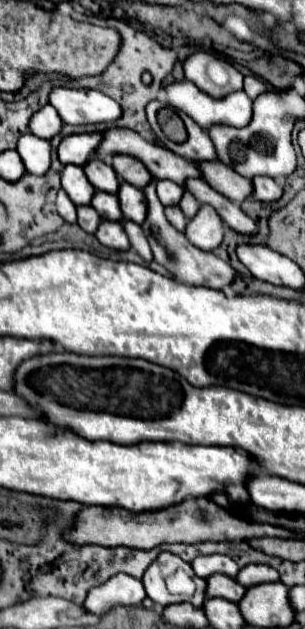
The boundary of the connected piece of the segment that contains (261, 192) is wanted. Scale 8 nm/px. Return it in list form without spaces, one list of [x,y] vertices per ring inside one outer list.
[[[256,176],[252,178],[254,190],[252,190],[252,198],[256,202],[276,202],[282,196],[282,188],[268,176]]]

